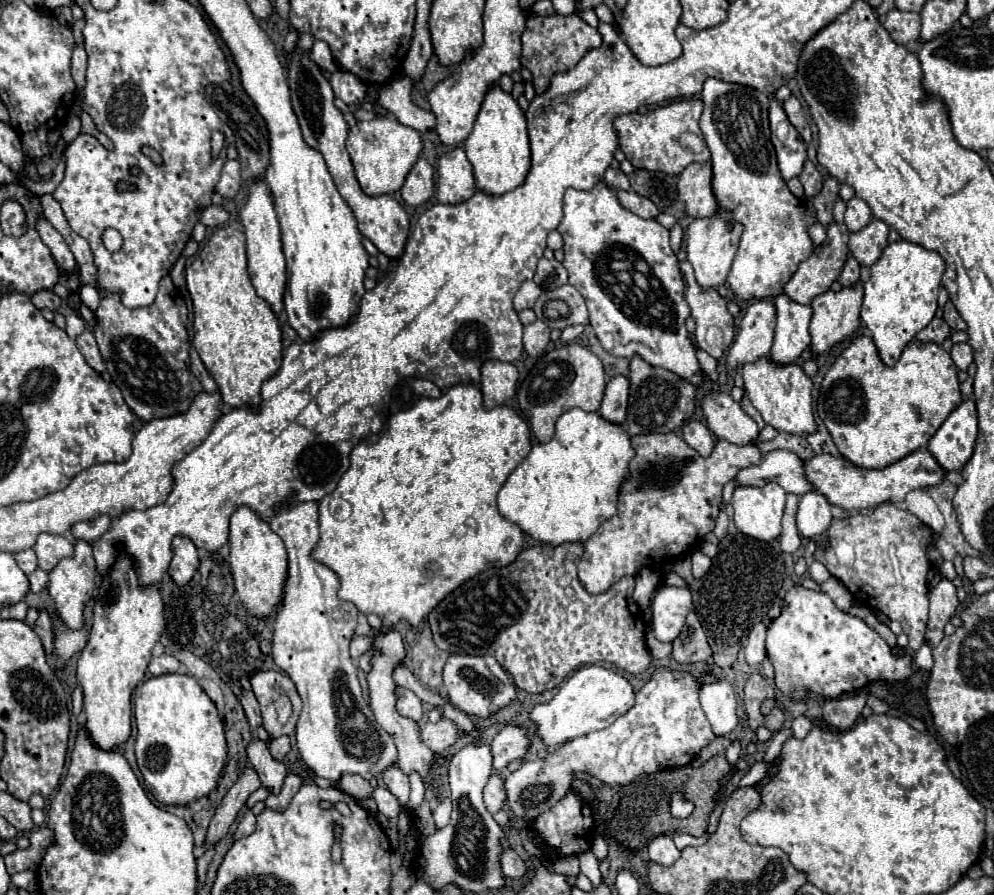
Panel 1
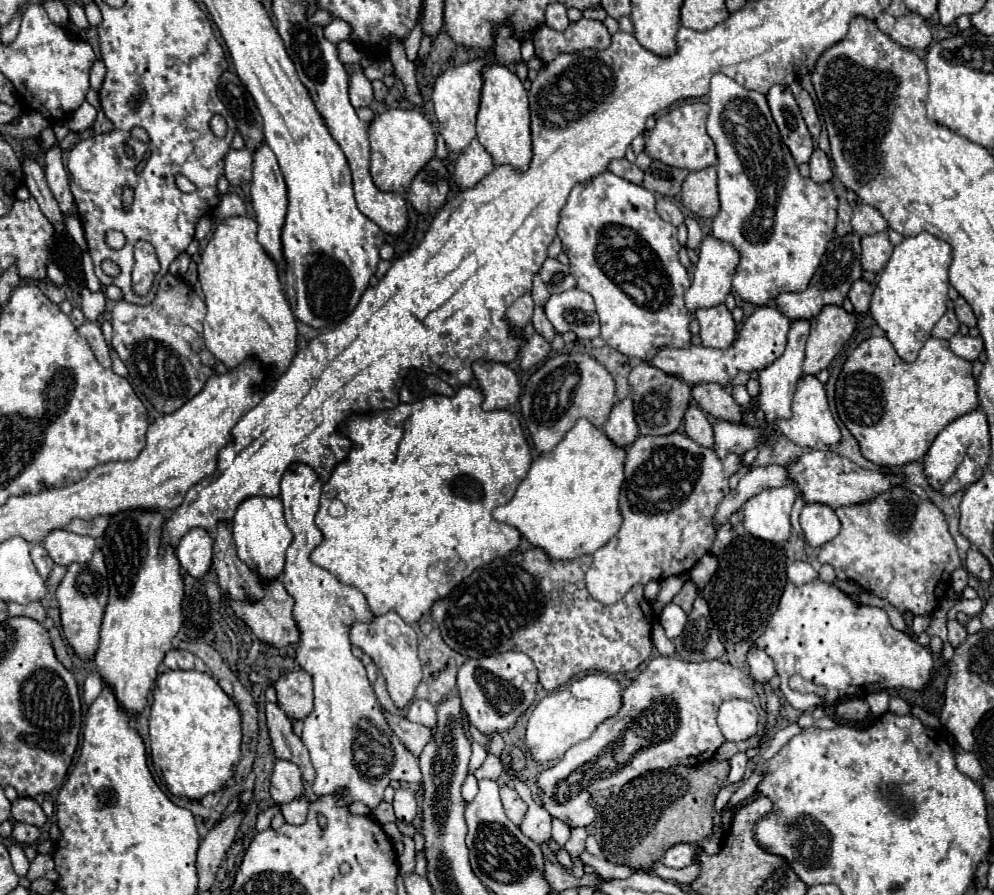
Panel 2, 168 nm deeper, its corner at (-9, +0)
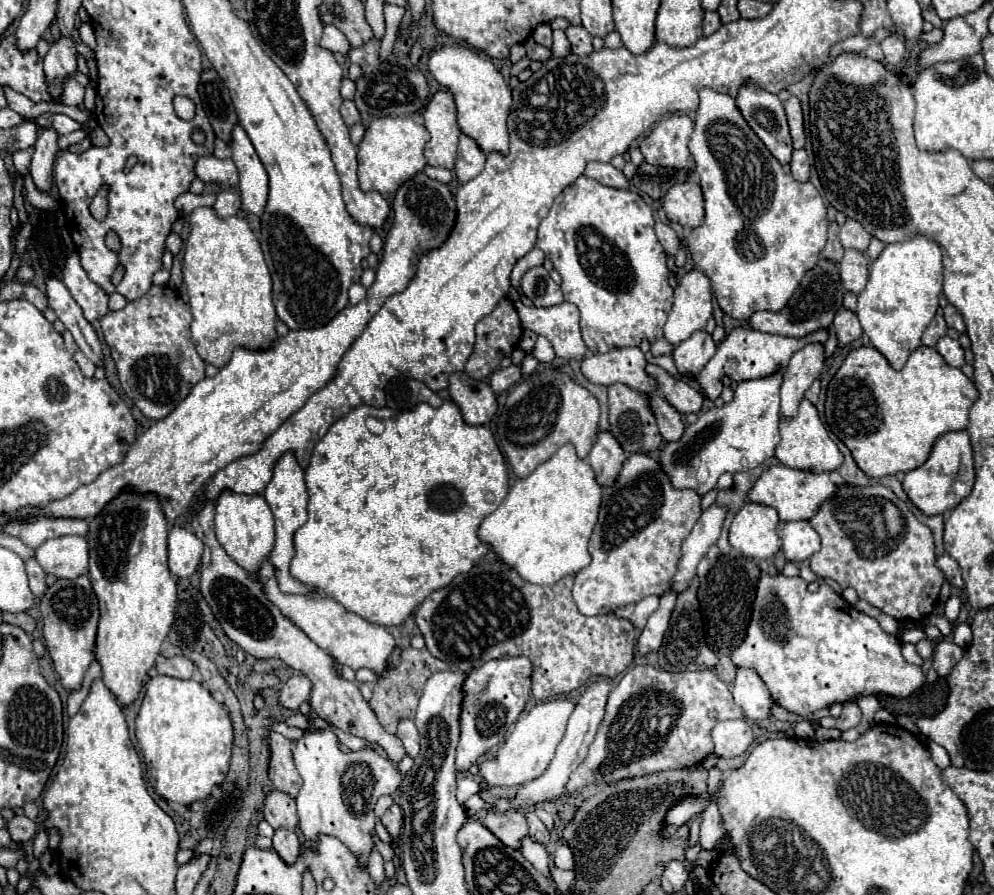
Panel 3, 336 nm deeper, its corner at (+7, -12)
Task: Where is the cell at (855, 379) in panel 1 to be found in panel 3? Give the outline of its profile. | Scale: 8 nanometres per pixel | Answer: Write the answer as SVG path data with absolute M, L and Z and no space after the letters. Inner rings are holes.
M862 346L852 350L842 362L840 370L828 384L826 392L826 422L830 430L850 448L856 464L870 478L882 478L888 474L910 472L922 466L932 446L946 432L958 432L968 428L968 410L976 402L978 390L960 368L948 366L946 360L928 346L918 346L902 370L894 370L888 360L874 348Z

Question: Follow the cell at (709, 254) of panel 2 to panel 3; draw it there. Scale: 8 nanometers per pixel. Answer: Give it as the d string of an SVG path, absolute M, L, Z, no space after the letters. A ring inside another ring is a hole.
M692 270L684 274L674 290L674 304L664 324L664 338L678 346L698 330L706 328L712 316L712 290L710 280L700 272Z

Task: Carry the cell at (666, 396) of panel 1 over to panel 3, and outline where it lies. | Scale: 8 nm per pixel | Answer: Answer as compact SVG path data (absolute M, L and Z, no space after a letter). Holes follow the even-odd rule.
M612 384L608 386L608 406L610 406L610 432L618 440L618 444L624 448L624 452L634 454L634 452L652 452L658 450L662 436L656 426L656 418L650 412L648 398L624 384Z

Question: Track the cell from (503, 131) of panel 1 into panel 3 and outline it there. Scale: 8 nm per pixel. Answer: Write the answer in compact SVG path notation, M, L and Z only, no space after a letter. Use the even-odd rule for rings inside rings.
M442 46L440 50L430 54L428 70L454 96L458 110L458 126L462 128L462 132L472 136L486 154L494 150L506 154L508 152L506 118L512 106L512 92L506 86L502 74L494 68L492 60L486 60L484 56L480 56L476 50L468 46L464 48Z

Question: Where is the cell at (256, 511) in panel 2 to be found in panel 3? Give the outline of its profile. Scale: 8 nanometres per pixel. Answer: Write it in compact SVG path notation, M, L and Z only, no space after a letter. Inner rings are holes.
M232 490L220 492L216 498L216 538L226 554L244 570L256 572L258 564L274 548L274 516L262 494L236 494Z

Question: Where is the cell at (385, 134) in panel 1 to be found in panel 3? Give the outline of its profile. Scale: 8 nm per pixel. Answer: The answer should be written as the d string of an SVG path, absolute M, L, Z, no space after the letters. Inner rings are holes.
M384 116L370 122L358 146L358 180L364 192L376 190L380 194L394 194L406 180L422 172L426 166L424 146L428 130L412 116Z

